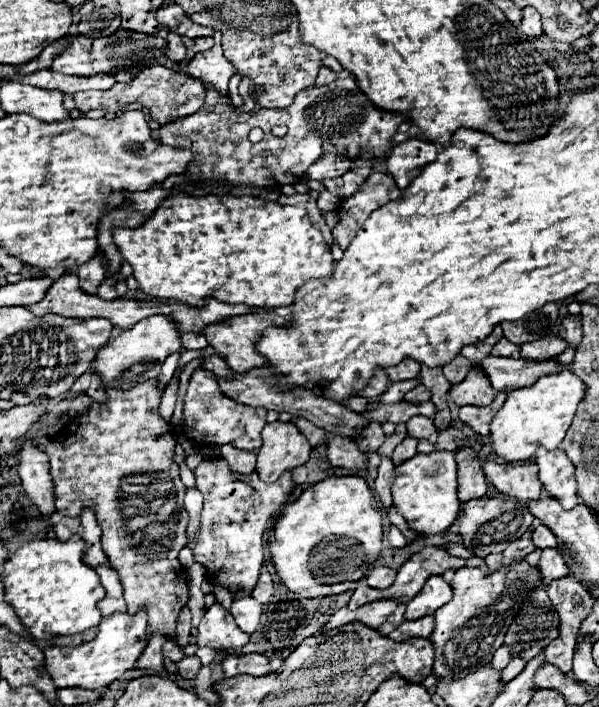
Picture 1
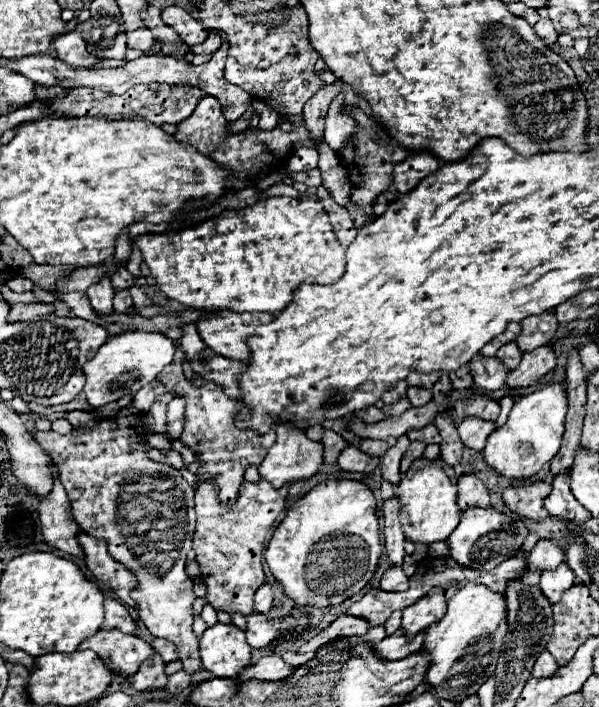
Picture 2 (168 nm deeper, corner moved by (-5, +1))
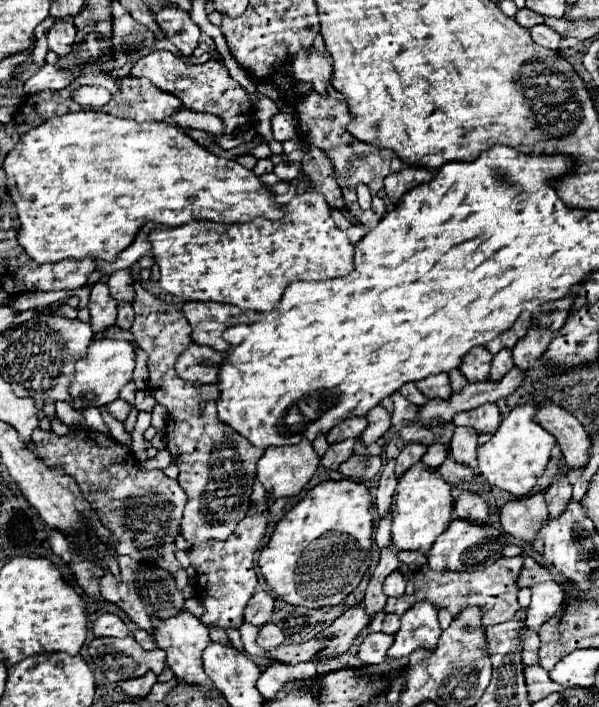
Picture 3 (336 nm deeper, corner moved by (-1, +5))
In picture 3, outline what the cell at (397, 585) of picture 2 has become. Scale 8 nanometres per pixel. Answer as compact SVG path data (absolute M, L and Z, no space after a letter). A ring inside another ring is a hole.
M394 571L392 575L388 575L388 579L384 581L384 593L388 597L398 597L398 595L404 595L404 587L406 587L406 581L402 577L400 571Z

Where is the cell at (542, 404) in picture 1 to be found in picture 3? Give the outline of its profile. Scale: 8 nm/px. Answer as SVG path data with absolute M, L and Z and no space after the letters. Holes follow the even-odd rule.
M522 403L516 405L500 423L498 431L492 435L492 439L478 447L478 469L480 475L490 483L496 485L514 497L526 495L534 485L536 479L544 473L546 463L550 459L550 451L556 445L556 439L540 427L534 417L538 413L536 403Z

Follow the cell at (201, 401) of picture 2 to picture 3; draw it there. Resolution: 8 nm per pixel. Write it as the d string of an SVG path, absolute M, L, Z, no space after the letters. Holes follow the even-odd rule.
M134 281L134 287L136 299L132 301L132 307L136 317L130 333L134 335L140 349L148 353L148 391L168 409L168 449L180 469L178 483L188 495L182 517L182 537L188 543L200 543L208 539L224 541L250 507L256 463L264 455L264 449L254 447L248 443L248 439L232 431L232 427L220 423L216 415L216 399L220 391L216 385L202 385L196 389L192 383L176 375L176 359L186 349L182 341L192 341L190 325L182 311L144 291L140 281ZM202 401L206 405L200 411Z

